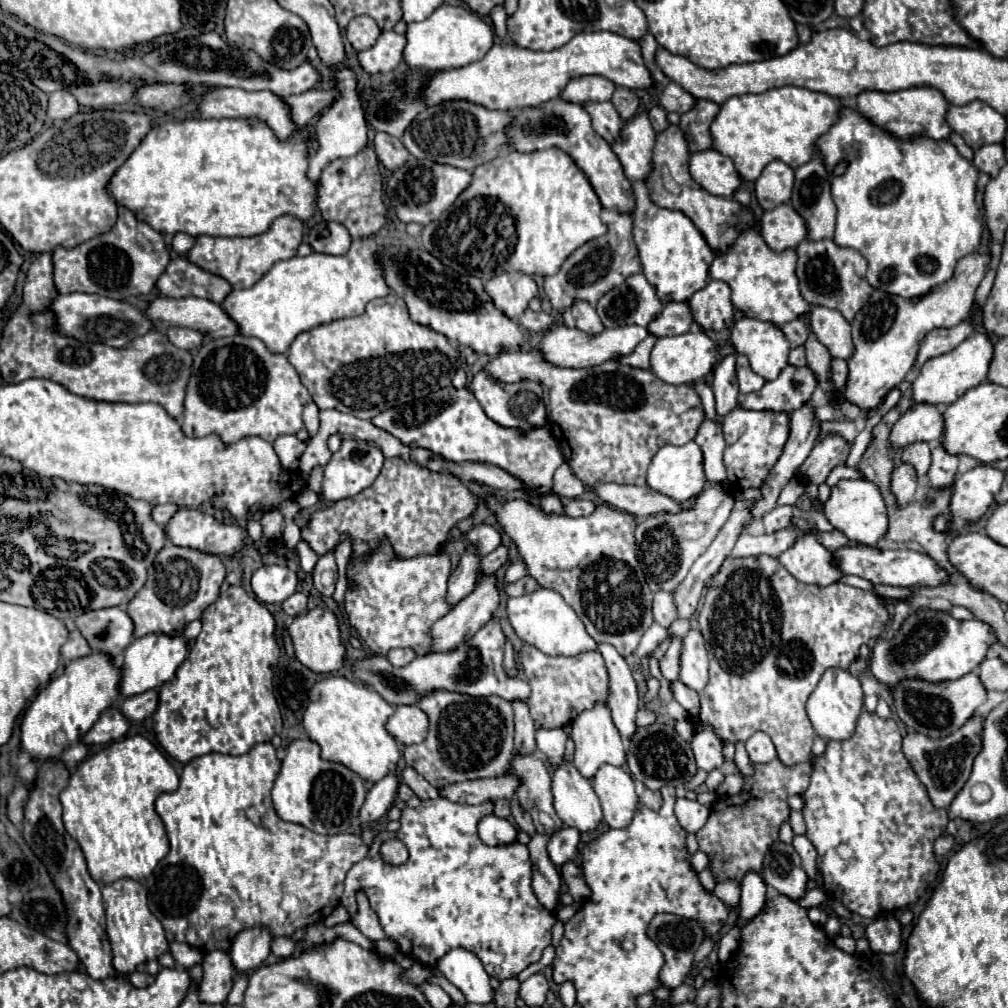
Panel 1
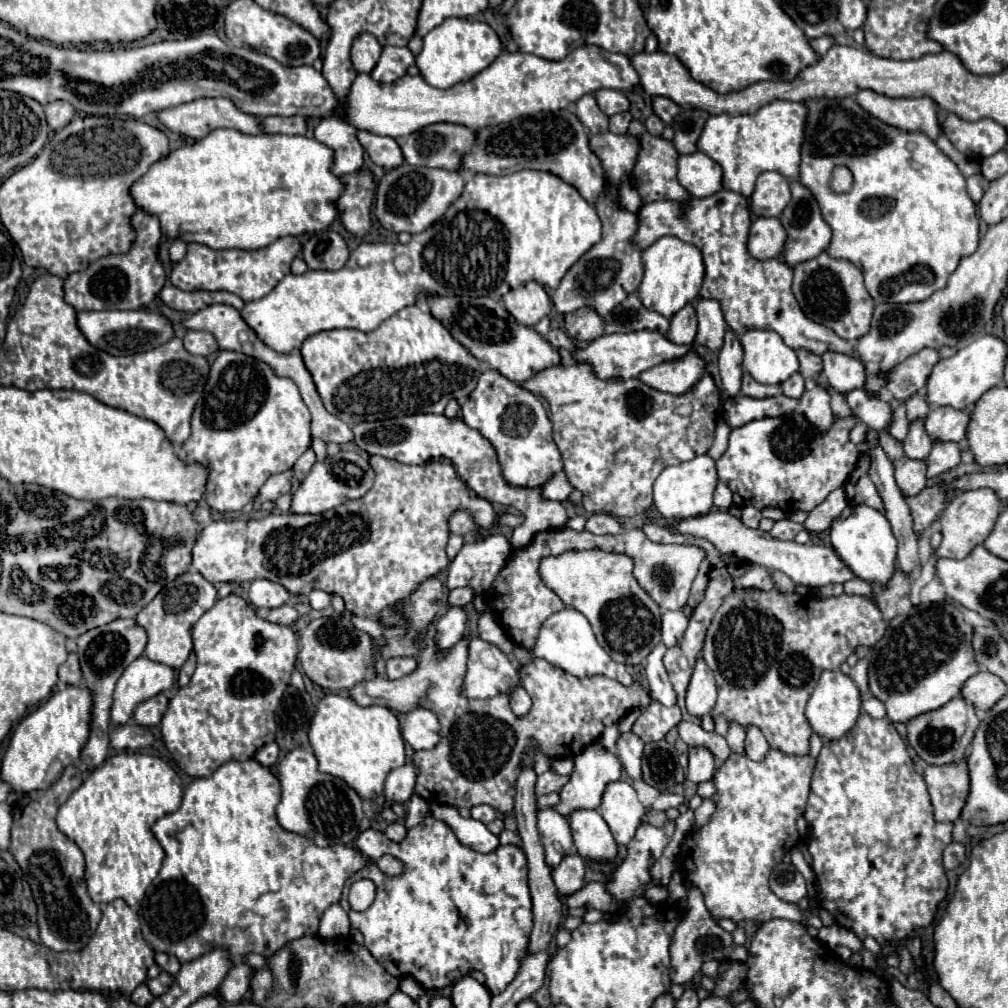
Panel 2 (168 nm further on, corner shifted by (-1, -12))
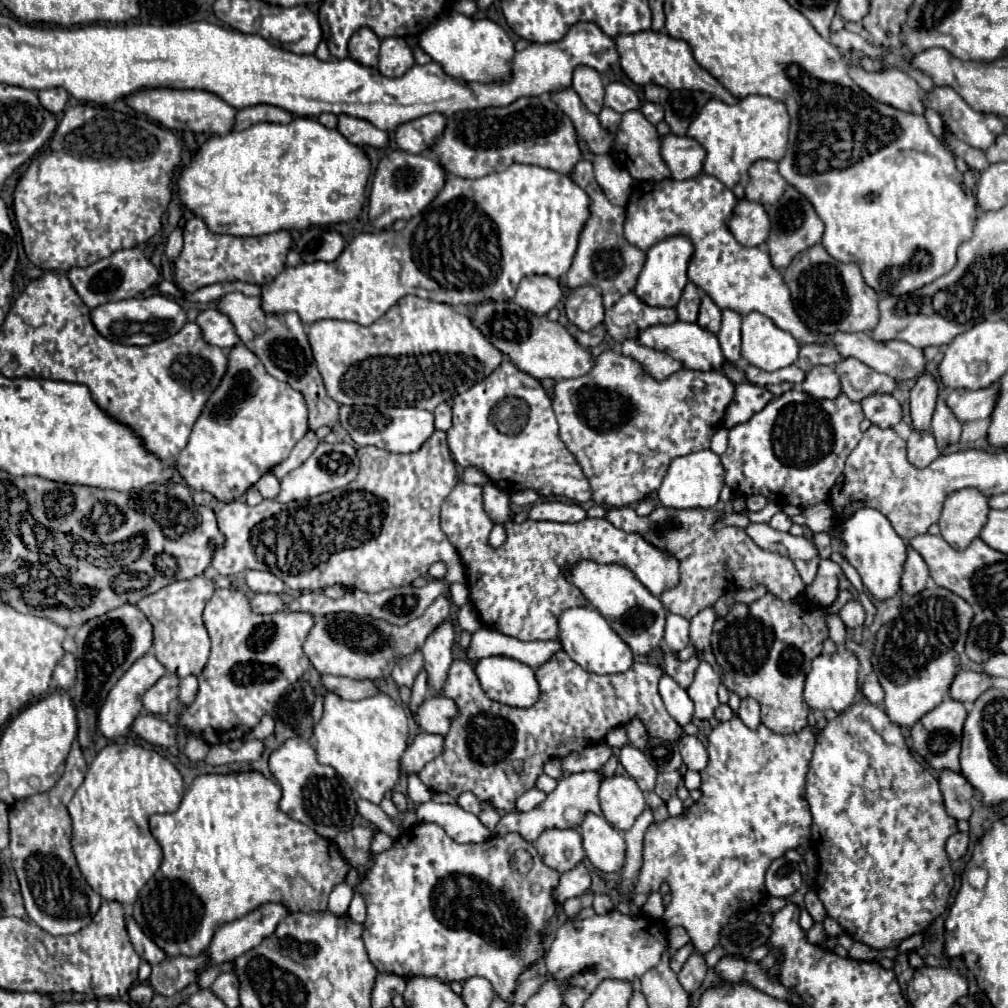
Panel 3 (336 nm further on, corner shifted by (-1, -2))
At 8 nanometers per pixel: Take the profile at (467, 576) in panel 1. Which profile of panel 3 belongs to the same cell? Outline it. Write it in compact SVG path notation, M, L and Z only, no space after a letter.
M442 622L424 642L424 670L428 674L428 690L432 694L442 692L444 682L448 678L448 668L452 664L452 644L454 644L454 628L450 622Z

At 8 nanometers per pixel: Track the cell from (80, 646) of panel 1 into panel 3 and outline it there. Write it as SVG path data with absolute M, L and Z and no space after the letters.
M66 654L54 668L52 674L58 690L70 690L76 682L76 656L74 654Z

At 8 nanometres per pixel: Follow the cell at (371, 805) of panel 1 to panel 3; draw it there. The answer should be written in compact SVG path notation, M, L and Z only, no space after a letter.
M420 732L406 748L404 756L402 756L402 770L406 774L410 772L420 772L424 768L424 764L428 764L430 760L434 760L444 746L444 738L440 734L428 734L428 732Z

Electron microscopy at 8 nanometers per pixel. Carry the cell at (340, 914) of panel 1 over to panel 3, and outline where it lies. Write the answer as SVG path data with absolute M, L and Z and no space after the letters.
M342 882L340 886L336 886L332 890L330 900L328 900L328 910L334 914L346 914L352 896L354 896L354 890L346 882Z

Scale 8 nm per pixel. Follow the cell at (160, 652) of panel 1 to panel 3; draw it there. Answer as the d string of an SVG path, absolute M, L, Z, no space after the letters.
M148 652L146 656L136 660L126 670L126 674L116 682L116 686L110 690L106 702L98 710L98 734L102 734L104 738L110 738L110 740L124 736L130 730L130 726L136 720L136 716L140 714L140 710L142 710L142 696L144 696L144 692L150 686L154 686L158 682L158 678L164 676L164 672L166 672L166 668L156 660L156 656L152 652Z

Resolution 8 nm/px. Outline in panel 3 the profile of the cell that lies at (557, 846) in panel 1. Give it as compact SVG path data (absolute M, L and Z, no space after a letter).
M578 864L576 868L564 872L560 876L560 884L558 888L554 890L554 898L556 902L564 902L568 898L576 898L580 894L588 894L590 892L590 884L592 884L592 878L590 878L590 872L586 870L584 864Z

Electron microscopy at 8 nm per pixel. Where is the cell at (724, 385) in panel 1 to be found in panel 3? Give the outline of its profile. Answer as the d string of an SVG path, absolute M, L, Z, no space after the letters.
M722 310L722 328L718 332L720 348L728 362L736 362L740 358L740 314L734 310Z

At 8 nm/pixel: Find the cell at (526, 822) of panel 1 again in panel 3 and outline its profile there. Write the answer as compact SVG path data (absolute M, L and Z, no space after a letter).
M462 792L458 798L456 798L456 804L472 814L478 814L480 812L480 800L472 794L472 792Z

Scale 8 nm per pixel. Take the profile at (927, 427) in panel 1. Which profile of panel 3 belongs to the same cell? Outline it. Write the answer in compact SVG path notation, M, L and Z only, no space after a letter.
M996 384L980 390L952 390L948 392L946 402L960 422L974 422L992 414L998 392L1000 390Z

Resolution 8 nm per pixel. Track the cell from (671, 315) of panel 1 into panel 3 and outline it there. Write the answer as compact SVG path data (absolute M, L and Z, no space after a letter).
M688 282L684 292L682 292L682 298L676 306L676 312L678 312L678 318L682 322L696 322L698 318L698 308L700 308L700 294L698 294L698 288Z

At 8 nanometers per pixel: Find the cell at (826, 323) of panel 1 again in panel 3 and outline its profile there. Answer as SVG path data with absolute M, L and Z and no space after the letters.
M846 358L844 362L836 364L834 370L842 380L842 392L852 402L862 402L874 394L894 394L898 388L896 378L874 372L856 358Z

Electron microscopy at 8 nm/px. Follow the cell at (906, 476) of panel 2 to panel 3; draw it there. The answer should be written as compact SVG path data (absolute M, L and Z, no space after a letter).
M912 430L910 438L908 438L908 460L914 466L924 468L930 462L934 462L938 456L940 456L940 450L936 446L936 440L934 440L932 432Z

